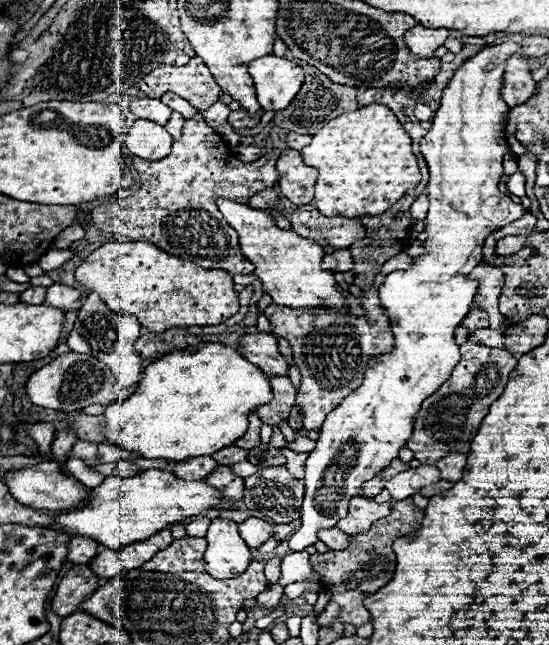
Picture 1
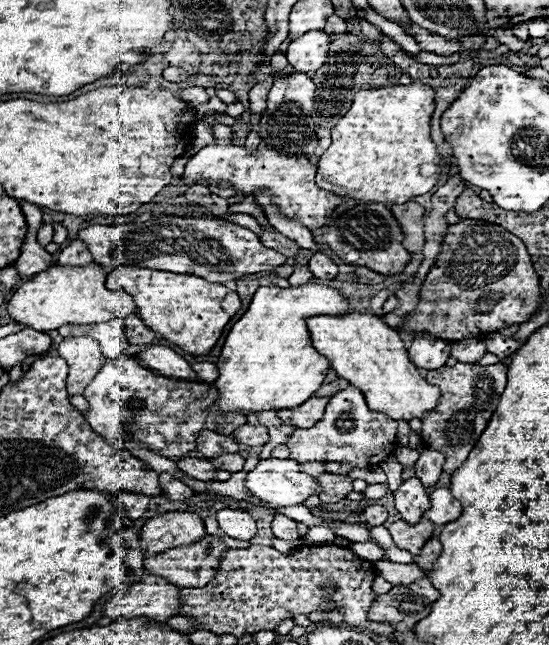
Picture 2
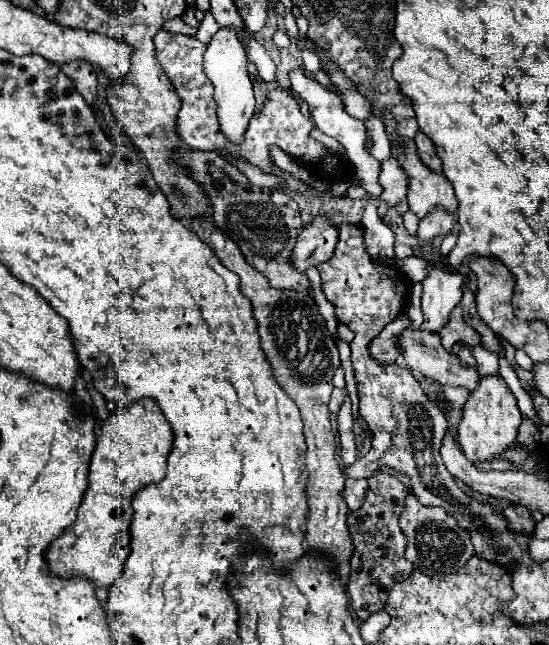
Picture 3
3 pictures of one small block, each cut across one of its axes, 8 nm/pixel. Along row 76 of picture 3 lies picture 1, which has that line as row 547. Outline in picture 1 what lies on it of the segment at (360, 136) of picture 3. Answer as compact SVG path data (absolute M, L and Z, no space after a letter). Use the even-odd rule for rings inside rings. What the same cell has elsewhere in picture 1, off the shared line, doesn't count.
M502 42L502 44L496 44L496 46L488 46L484 48L482 52L474 54L472 58L468 58L456 72L454 72L454 78L450 80L450 84L444 88L444 94L442 94L442 100L440 100L440 108L436 110L434 114L434 120L432 120L432 130L422 138L420 142L420 150L428 162L428 170L430 170L430 180L428 180L428 186L426 186L426 194L430 198L430 208L428 208L428 216L426 216L426 234L428 234L428 240L424 242L424 248L426 248L426 254L424 256L418 256L416 258L416 264L412 270L398 270L398 272L392 272L390 276L386 276L386 282L380 286L380 300L382 300L382 306L386 308L390 320L396 320L392 322L392 332L394 332L394 338L396 338L396 344L394 344L394 350L390 354L382 354L382 356L374 356L370 358L370 364L368 364L368 370L364 374L364 382L358 386L356 392L352 392L350 396L346 396L340 406L336 410L330 412L330 416L326 418L322 430L320 430L320 438L316 442L316 448L310 452L308 460L306 460L306 478L304 478L304 484L306 484L306 496L304 496L304 506L302 506L302 526L288 538L288 546L292 552L302 552L310 546L314 546L318 540L318 530L322 528L334 528L334 524L346 516L348 512L348 504L354 496L360 496L362 492L362 484L366 480L372 480L378 472L382 472L382 468L386 468L386 464L390 464L390 460L398 458L398 452L400 448L406 446L406 440L410 438L410 428L414 424L414 416L420 412L420 406L422 402L432 396L448 378L450 378L450 372L454 368L454 364L458 364L460 360L460 348L458 344L454 342L454 330L460 326L462 318L468 314L470 310L470 304L476 296L476 282L474 280L468 280L468 272L472 272L474 266L478 266L482 262L482 244L486 240L486 236L498 228L502 228L504 224L510 224L514 220L518 220L526 210L522 204L516 204L512 202L508 196L504 196L500 190L498 190L498 178L504 174L502 170L502 156L508 152L508 144L506 144L506 114L508 114L508 106L506 102L502 102L500 98L500 88L502 88L502 74L504 74L504 66L506 66L506 60L510 54L516 54L518 52L518 44L514 42Z

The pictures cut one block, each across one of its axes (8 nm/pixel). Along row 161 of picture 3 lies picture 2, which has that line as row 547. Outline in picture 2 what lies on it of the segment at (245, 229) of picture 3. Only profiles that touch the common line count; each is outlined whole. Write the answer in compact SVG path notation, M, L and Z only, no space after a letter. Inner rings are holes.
M206 534L198 544L186 548L170 548L162 554L146 556L144 570L146 574L162 576L178 588L194 588L206 584L218 568L218 556L226 546L216 538Z

